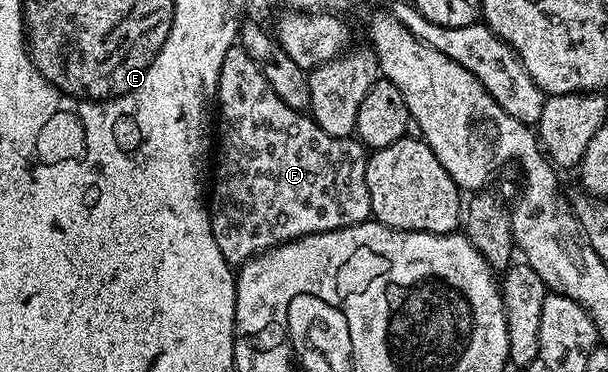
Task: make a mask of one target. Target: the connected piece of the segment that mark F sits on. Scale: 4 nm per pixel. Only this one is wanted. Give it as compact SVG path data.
M238 44L225 52L225 64L221 64L218 106L218 146L217 157L213 162L215 183L209 186L209 209L213 240L217 240L221 256L225 256L232 268L242 266L249 259L272 250L282 242L355 226L372 217L367 187L369 154L363 143L354 137L330 138L314 118L289 108L285 100L281 100L281 96L271 90L261 68L249 60L243 47Z

